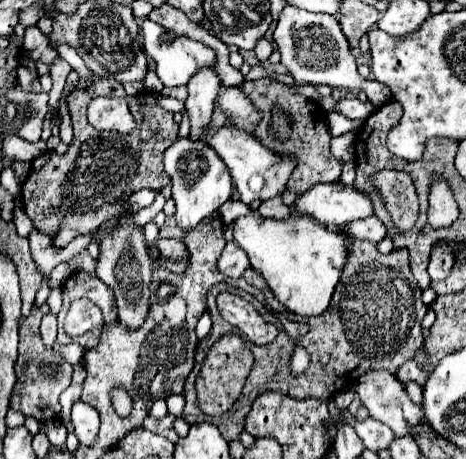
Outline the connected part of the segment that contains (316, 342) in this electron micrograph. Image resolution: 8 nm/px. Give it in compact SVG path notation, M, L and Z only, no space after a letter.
M353 240L349 260L335 288L331 304L327 312L321 316L307 318L287 311L280 302L273 300L273 294L267 290L265 280L259 278L259 274L253 268L247 268L243 278L247 280L247 284L259 288L265 294L265 302L273 311L284 311L290 320L309 324L309 332L303 336L303 348L307 348L311 356L311 368L307 368L303 376L291 376L289 360L293 356L295 342L283 332L281 326L273 344L267 346L251 344L251 350L255 352L255 368L249 374L245 392L223 416L219 416L217 420L209 416L207 420L197 420L203 418L199 406L185 406L182 412L183 418L189 424L197 422L215 424L227 442L239 438L239 434L243 432L243 420L253 400L267 390L279 390L285 394L289 392L289 396L293 398L329 400L339 388L349 386L353 378L359 378L367 370L383 368L395 374L397 368L403 362L411 360L417 348L421 346L421 320L427 312L427 306L423 304L421 290L415 284L415 278L409 270L407 248L395 248L391 254L379 254L377 244L371 244L367 240Z

